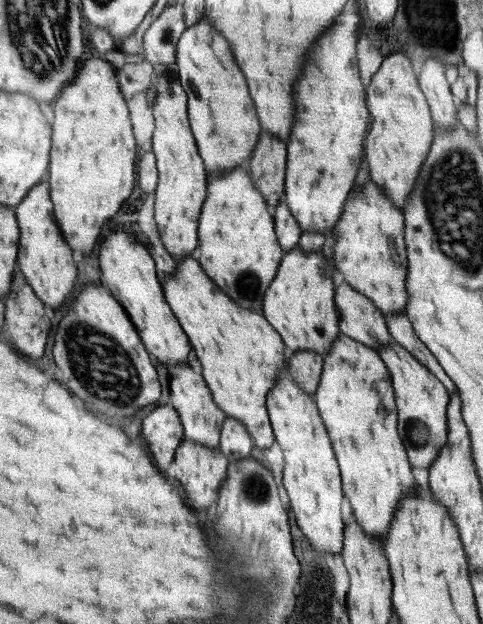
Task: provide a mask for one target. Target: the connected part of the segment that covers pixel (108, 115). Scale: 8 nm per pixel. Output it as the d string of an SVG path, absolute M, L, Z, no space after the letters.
M93 58L83 64L75 80L67 84L55 102L55 122L53 122L53 148L49 164L51 200L54 217L64 239L73 250L89 254L103 230L103 224L117 214L121 204L129 198L135 188L135 144L132 122L129 120L127 101L123 98L116 69L109 62Z

